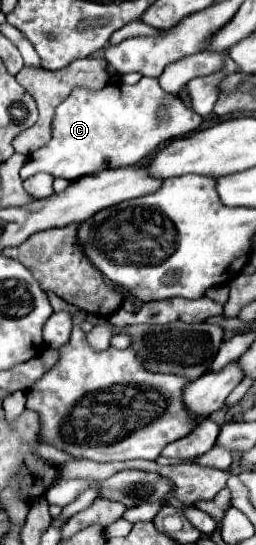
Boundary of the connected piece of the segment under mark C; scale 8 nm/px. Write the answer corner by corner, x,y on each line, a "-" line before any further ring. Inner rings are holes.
142,77
136,85
110,83
102,91
74,89
56,109
50,143
28,157
20,169
20,177
28,179
36,173
48,173
74,181
102,169
136,165
152,155
164,141
188,135
198,129
200,123
202,117
188,109
178,95
166,93
158,79
152,77
-
160,111
166,111
166,119
158,115

